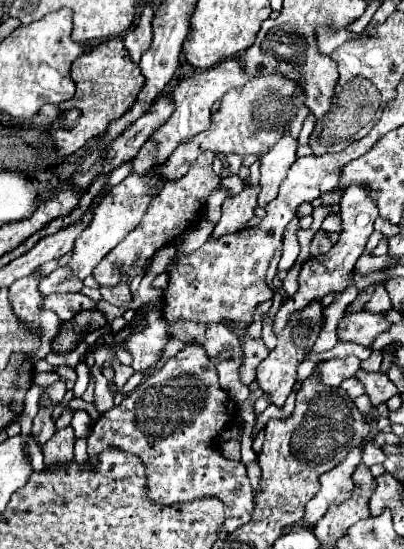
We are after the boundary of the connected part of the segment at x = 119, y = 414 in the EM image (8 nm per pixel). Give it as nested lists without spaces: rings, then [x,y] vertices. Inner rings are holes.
[[[187,343],[187,347],[171,357],[163,367],[151,371],[117,407],[111,407],[95,423],[91,435],[87,437],[89,465],[99,463],[99,453],[105,449],[121,449],[137,455],[145,465],[147,479],[147,499],[157,505],[177,505],[189,503],[203,497],[217,497],[225,505],[225,529],[231,533],[243,527],[253,513],[253,487],[249,483],[245,465],[241,461],[223,461],[221,453],[213,445],[215,437],[235,421],[237,405],[231,403],[229,395],[221,389],[217,379],[217,369],[211,363],[207,351],[197,343]]]

